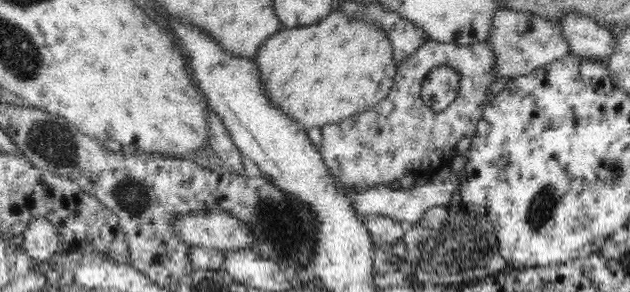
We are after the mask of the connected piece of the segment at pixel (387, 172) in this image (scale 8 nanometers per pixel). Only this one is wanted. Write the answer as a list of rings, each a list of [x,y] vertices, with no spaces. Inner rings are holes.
[[[433,40],[425,43],[413,53],[413,57],[409,57],[407,64],[404,64],[404,67],[397,71],[390,93],[385,97],[383,103],[379,103],[377,107],[373,107],[365,113],[357,113],[357,115],[345,119],[339,125],[325,125],[322,128],[320,153],[325,165],[328,167],[328,171],[331,174],[339,175],[339,178],[349,186],[362,188],[379,182],[389,184],[395,177],[401,179],[408,174],[415,177],[432,174],[442,166],[447,165],[456,153],[457,142],[467,137],[466,135],[473,135],[476,130],[477,122],[484,108],[482,103],[485,90],[489,84],[495,82],[495,78],[491,76],[494,61],[494,53],[492,53],[489,46],[485,46],[481,42],[469,46],[441,43]],[[441,66],[453,67],[459,73],[461,77],[460,89],[457,99],[445,111],[435,113],[421,99],[420,87],[425,74],[429,73],[433,67]]]

